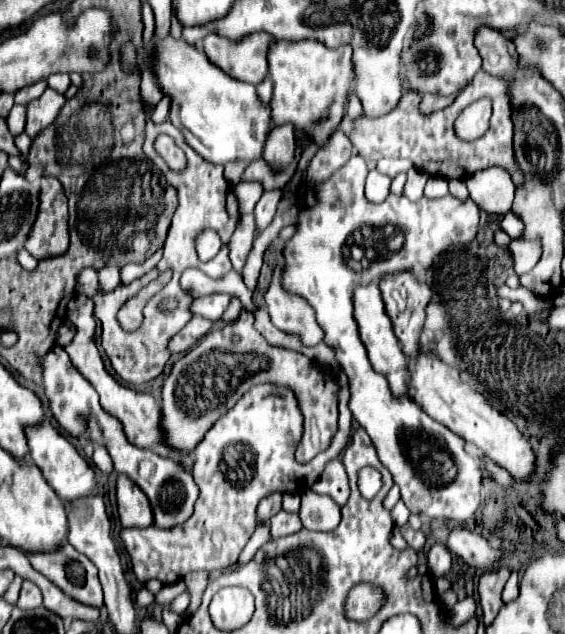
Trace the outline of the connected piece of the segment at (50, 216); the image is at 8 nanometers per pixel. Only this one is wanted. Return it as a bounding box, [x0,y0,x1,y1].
[26,177,68,257]

